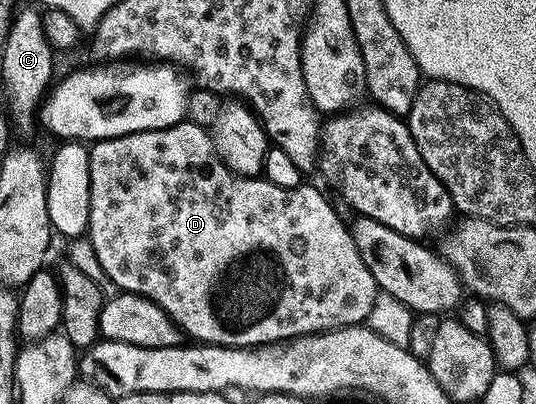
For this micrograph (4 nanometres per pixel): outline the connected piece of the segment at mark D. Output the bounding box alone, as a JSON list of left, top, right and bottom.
[87,121,379,348]

